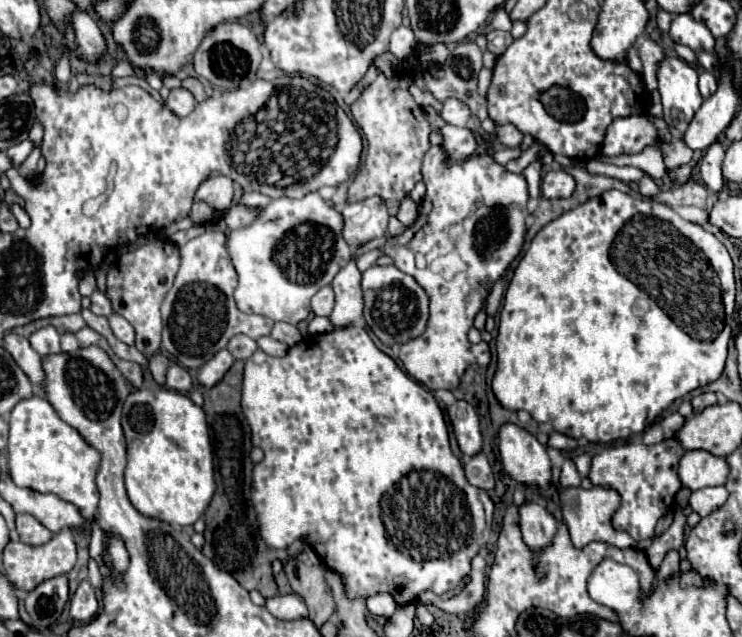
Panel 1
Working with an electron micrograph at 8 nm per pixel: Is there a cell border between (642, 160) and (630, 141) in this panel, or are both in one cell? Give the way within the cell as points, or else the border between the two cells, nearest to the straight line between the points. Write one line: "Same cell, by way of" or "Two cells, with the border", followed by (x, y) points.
Two cells, with the border (601, 154), (608, 158), (615, 158), (624, 154), (637, 154), (643, 151), (645, 147), (651, 146), (653, 143), (656, 143), (658, 140), (660, 140)

